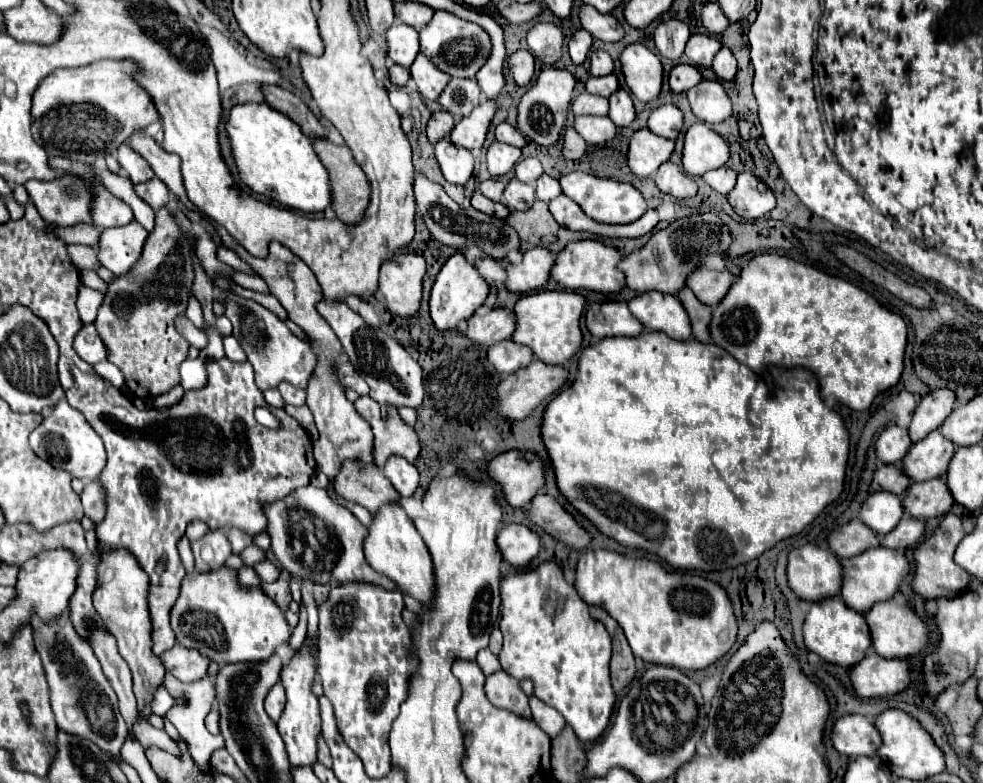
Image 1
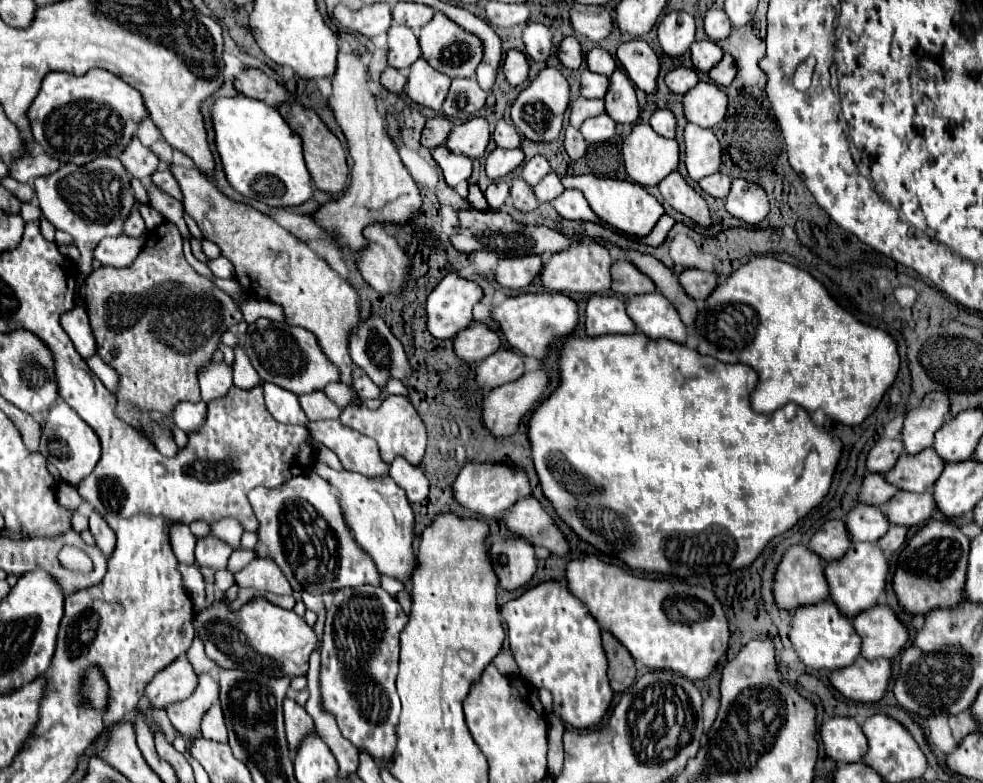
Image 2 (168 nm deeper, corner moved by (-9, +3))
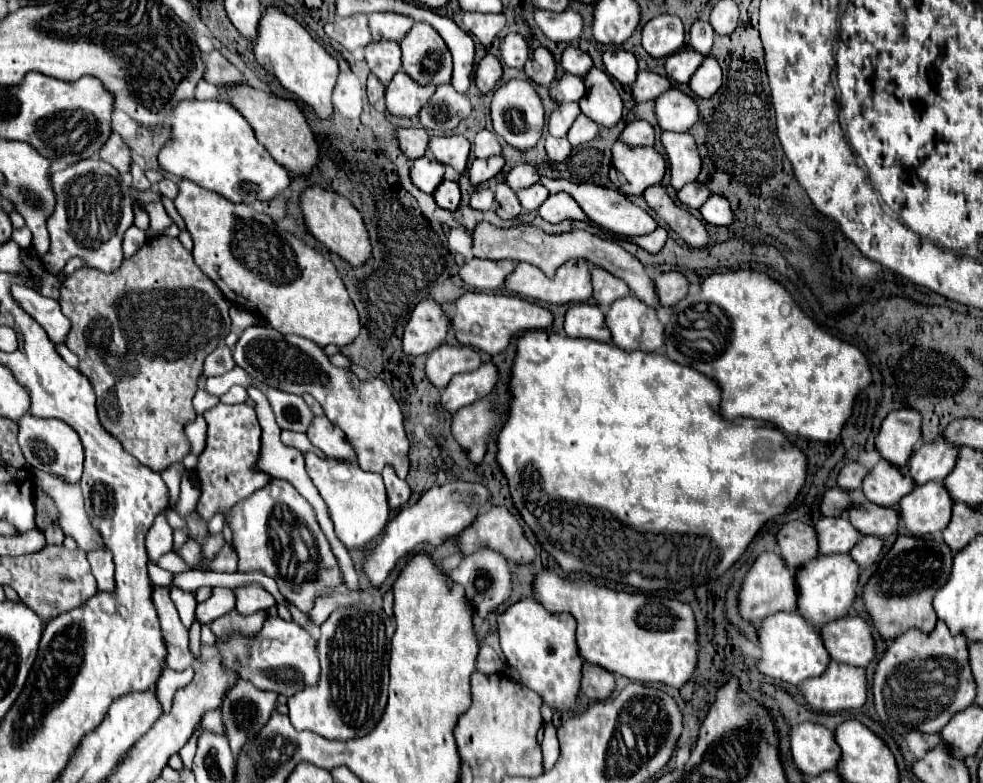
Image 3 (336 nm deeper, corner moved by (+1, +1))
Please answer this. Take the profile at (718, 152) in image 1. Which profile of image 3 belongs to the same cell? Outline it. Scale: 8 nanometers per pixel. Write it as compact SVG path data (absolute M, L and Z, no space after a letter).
M663 131L661 143L669 159L671 187L679 191L687 183L693 183L701 171L701 157L697 153L697 145L689 133L673 131Z

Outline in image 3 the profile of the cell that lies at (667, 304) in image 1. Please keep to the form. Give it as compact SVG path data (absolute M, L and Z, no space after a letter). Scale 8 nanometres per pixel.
M635 295L617 299L605 315L611 343L623 351L653 353L663 343L663 323L657 321L655 309L641 303Z

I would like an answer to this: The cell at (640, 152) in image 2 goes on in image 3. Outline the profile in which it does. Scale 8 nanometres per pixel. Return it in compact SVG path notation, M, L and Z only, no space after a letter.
M613 145L609 179L623 195L641 195L647 187L657 185L665 175L665 161L653 147Z

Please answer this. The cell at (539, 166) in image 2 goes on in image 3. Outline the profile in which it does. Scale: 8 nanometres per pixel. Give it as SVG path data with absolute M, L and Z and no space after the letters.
M519 163L519 165L515 165L509 173L507 173L507 177L505 177L505 183L513 189L513 191L519 191L519 189L523 189L523 187L531 187L533 183L537 183L539 181L539 173L537 173L537 169L533 167L533 165L529 165L529 163Z

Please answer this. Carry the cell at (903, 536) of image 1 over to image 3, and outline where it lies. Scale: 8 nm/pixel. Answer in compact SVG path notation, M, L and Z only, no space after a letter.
M861 537L861 539L857 541L857 545L849 551L849 557L851 557L861 569L865 569L865 567L871 567L871 565L877 561L877 557L879 557L879 553L881 553L881 547L883 547L883 541L881 541L881 539Z

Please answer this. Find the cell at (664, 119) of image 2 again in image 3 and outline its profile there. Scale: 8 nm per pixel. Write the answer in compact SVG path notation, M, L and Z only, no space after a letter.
M633 121L623 129L619 141L623 141L629 147L651 147L655 141L653 127L647 121Z

